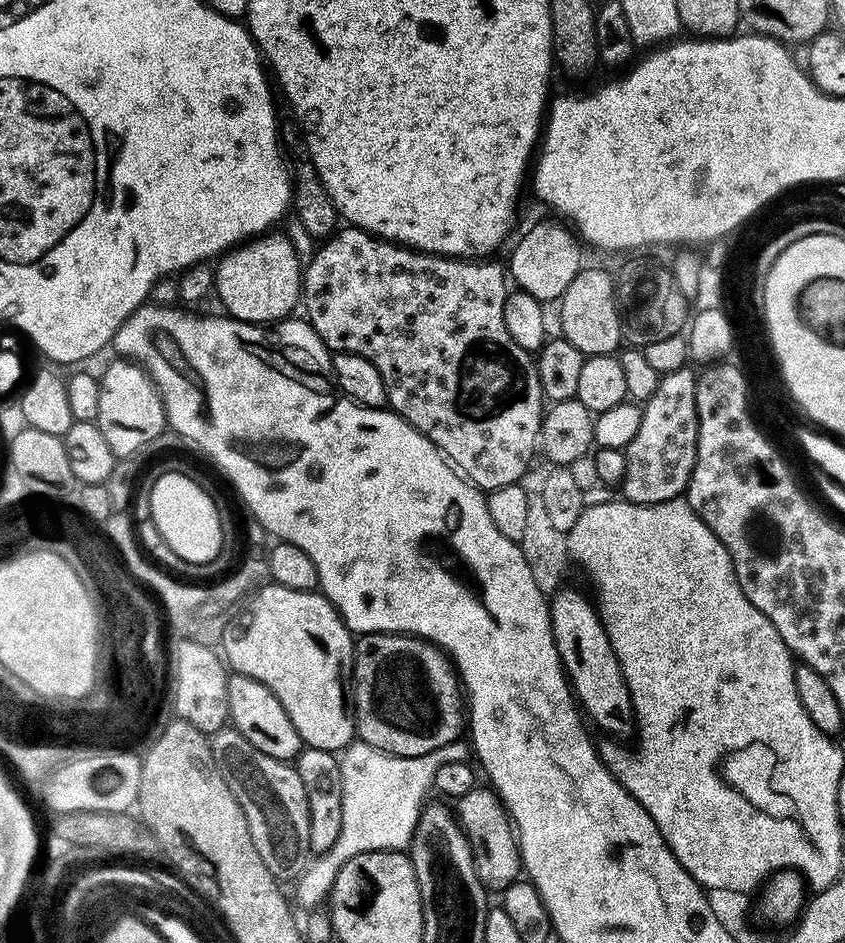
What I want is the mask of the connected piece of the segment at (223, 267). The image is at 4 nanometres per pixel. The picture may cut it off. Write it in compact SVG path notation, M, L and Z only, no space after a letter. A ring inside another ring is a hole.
M272 230L261 234L221 255L214 268L214 292L224 303L223 311L234 320L247 324L272 326L281 320L287 320L302 300L302 259L296 248L287 240L287 235L279 236L279 231Z

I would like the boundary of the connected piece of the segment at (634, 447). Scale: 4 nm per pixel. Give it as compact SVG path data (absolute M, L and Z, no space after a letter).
M685 366L665 373L641 409L638 434L624 449L626 474L620 483L623 499L634 505L658 505L681 497L697 458L696 374Z

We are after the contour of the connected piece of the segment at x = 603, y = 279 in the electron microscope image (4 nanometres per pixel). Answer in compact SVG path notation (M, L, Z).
M602 268L581 269L573 282L570 282L566 294L560 297L558 307L563 339L578 347L585 356L613 355L621 347L623 336L612 274L609 275Z

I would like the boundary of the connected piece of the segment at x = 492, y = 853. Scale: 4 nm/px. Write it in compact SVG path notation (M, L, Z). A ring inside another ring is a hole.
M478 786L470 790L462 799L455 801L454 815L460 821L472 847L472 857L476 863L476 873L486 886L500 884L507 886L521 875L520 850L512 821L508 819L504 804L498 799L491 787Z

